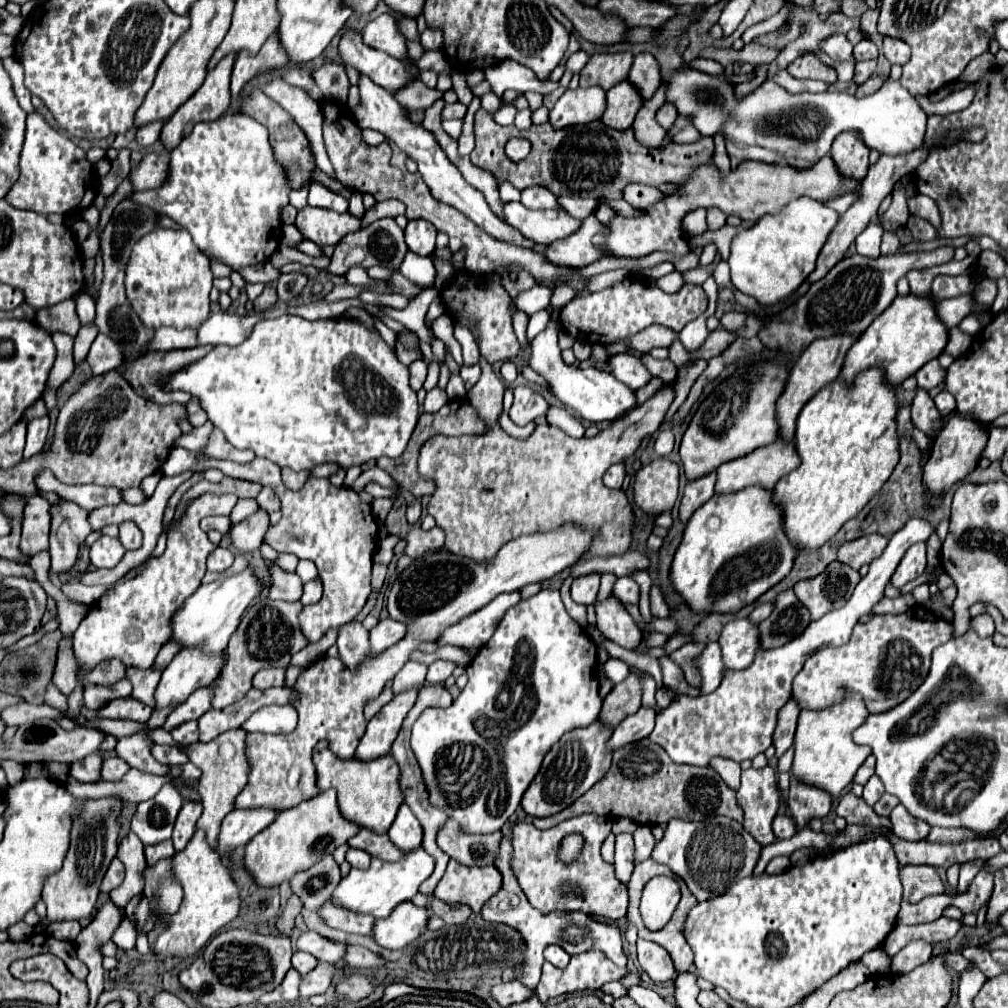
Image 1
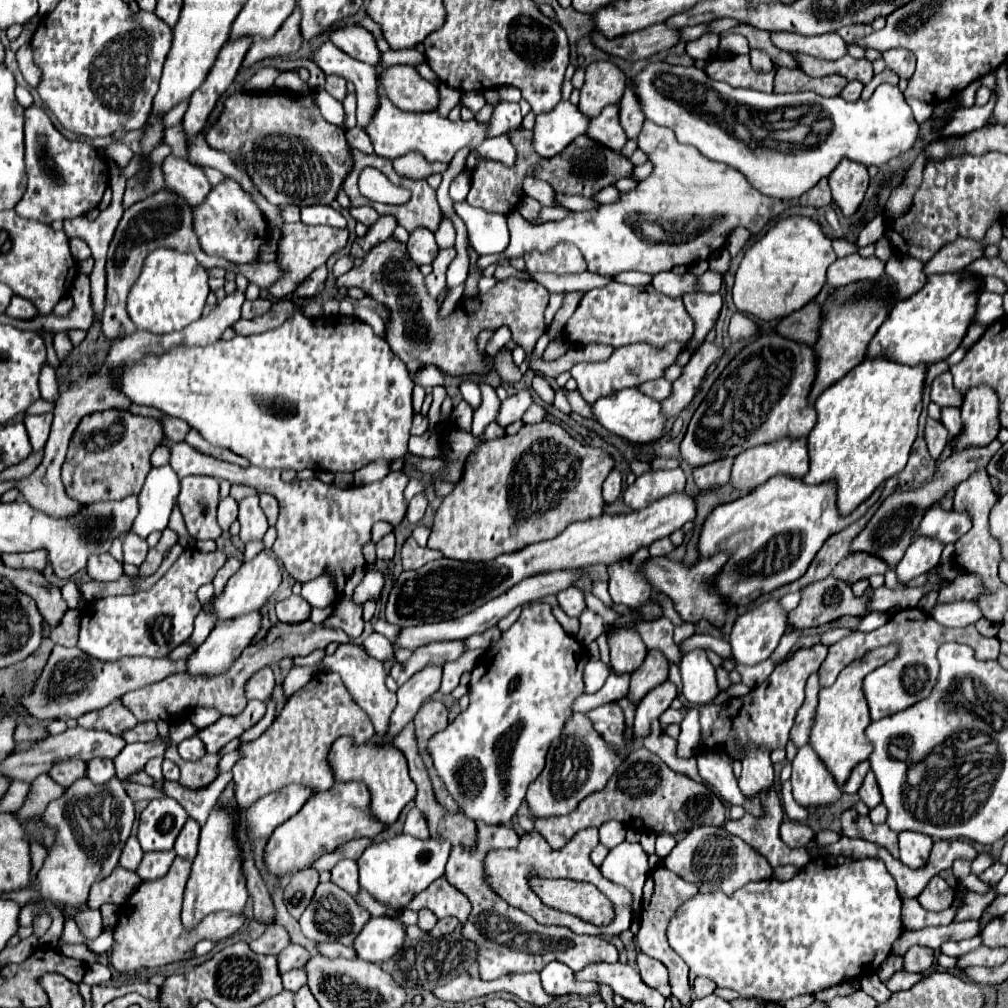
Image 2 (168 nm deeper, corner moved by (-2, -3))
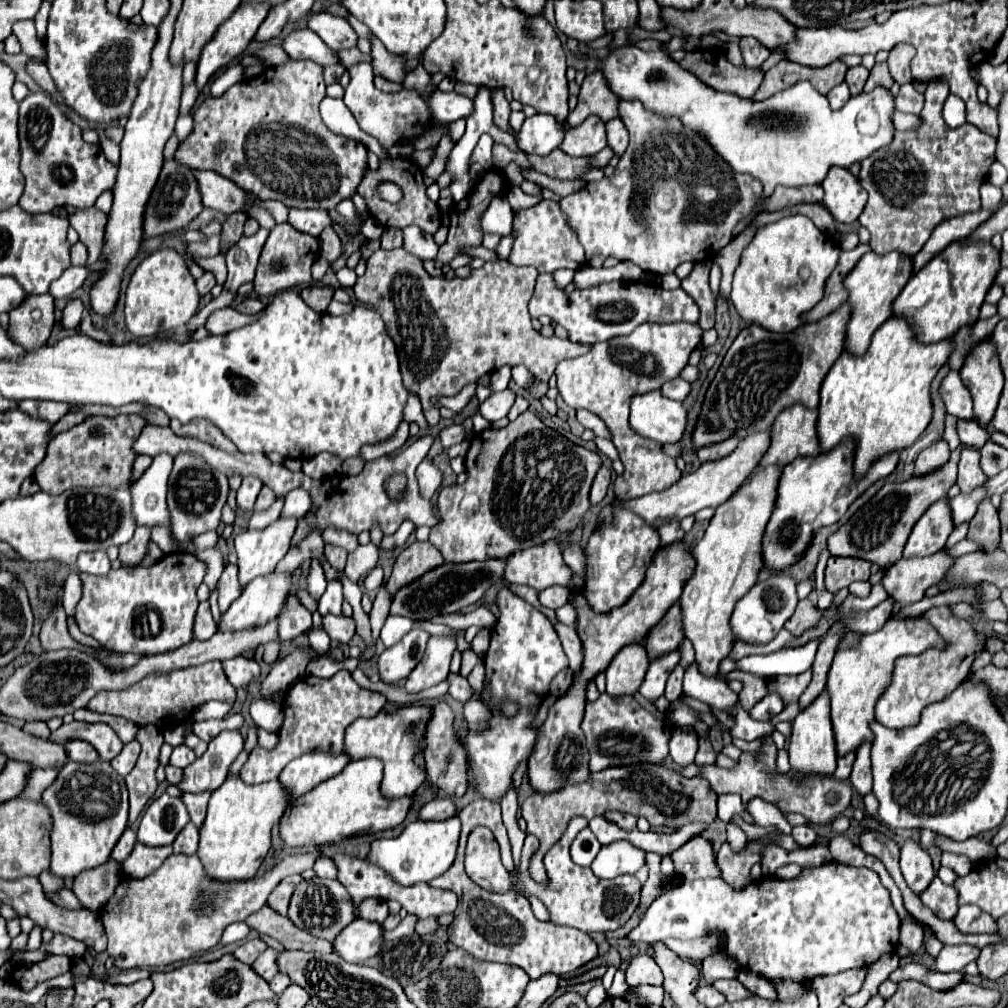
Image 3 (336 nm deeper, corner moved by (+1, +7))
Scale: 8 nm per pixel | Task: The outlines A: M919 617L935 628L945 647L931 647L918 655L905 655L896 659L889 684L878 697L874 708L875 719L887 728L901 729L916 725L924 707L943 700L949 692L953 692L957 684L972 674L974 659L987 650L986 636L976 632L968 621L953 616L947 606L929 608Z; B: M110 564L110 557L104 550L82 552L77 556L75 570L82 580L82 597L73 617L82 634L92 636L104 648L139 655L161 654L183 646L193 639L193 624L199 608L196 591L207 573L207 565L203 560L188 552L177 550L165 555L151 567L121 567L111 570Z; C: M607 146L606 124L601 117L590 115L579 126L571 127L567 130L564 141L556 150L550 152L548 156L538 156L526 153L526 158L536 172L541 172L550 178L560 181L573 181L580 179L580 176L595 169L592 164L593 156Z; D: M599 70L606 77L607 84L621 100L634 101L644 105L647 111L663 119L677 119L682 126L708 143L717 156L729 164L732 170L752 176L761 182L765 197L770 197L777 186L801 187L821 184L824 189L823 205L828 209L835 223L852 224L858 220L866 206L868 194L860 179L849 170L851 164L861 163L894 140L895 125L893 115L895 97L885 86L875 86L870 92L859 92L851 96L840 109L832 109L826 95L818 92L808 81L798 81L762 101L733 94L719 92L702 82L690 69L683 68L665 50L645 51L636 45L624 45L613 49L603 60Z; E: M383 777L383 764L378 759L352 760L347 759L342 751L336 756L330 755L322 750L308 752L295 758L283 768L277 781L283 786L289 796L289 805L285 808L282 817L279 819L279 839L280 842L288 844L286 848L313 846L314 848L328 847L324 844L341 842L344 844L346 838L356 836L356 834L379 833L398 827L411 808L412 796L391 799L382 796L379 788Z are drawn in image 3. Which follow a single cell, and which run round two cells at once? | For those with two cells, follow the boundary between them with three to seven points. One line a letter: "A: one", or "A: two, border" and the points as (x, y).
A: one
B: two, border (111, 571), (100, 576), (84, 572), (79, 573)
C: two, border (558, 147), (569, 155), (590, 155), (592, 157)
D: two, border (848, 168), (839, 165), (831, 166), (821, 183)
E: two, border (348, 760), (337, 773), (320, 781), (312, 789), (290, 802)

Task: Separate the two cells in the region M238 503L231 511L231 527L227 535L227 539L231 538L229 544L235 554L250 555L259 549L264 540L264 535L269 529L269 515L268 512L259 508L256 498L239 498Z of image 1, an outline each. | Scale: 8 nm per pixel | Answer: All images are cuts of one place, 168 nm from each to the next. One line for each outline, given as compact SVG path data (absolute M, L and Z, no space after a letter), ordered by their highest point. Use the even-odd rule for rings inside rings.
M239 498L238 501L230 514L231 524L239 523L260 511L256 498Z
M265 510L250 515L249 518L239 523L231 524L227 539L231 538L229 544L235 554L250 555L259 549L264 540L264 535L269 529L269 515Z

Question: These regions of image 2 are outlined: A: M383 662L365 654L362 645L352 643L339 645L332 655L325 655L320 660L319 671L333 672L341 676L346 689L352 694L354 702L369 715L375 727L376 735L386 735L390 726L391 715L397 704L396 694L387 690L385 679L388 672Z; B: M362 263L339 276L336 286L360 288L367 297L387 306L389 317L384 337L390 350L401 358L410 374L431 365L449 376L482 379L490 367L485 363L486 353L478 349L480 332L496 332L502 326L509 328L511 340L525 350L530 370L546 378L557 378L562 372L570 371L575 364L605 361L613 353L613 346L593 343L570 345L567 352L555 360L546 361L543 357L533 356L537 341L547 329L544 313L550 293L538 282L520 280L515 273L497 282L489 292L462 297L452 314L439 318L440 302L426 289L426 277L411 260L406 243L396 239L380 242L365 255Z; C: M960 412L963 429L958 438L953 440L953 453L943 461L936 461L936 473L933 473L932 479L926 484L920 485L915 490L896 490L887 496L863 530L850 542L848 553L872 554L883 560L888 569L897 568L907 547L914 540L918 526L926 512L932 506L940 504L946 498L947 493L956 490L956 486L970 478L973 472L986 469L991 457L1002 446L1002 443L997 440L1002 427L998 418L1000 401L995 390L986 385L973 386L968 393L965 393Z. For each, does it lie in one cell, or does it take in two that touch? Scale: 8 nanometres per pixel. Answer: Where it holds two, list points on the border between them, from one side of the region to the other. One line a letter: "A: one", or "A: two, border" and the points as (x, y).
A: one
B: one
C: two, border (996, 439), (983, 446), (969, 445), (954, 451)

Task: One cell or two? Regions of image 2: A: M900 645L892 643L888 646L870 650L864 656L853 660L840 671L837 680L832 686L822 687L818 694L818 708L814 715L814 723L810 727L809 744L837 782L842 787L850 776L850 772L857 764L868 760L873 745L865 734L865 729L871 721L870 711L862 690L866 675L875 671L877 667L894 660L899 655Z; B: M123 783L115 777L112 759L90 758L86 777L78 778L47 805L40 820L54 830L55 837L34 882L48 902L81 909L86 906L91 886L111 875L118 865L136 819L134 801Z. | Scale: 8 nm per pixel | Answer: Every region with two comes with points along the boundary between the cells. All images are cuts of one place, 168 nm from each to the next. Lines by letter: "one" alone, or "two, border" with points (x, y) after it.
A: one
B: two, border (86, 777), (97, 784), (114, 777)

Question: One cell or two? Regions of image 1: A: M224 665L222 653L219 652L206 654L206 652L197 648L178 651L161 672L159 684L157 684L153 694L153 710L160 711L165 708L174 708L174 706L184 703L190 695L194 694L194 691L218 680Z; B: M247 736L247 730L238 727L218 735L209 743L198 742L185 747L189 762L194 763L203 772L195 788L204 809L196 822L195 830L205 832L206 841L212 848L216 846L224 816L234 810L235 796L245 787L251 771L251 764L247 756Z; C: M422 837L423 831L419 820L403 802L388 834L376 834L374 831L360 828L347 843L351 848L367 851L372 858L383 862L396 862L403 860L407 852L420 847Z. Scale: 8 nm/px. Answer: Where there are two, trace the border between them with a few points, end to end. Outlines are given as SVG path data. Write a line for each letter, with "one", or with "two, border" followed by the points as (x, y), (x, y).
A: one
B: one
C: two, border (388, 834), (389, 839), (405, 854)

